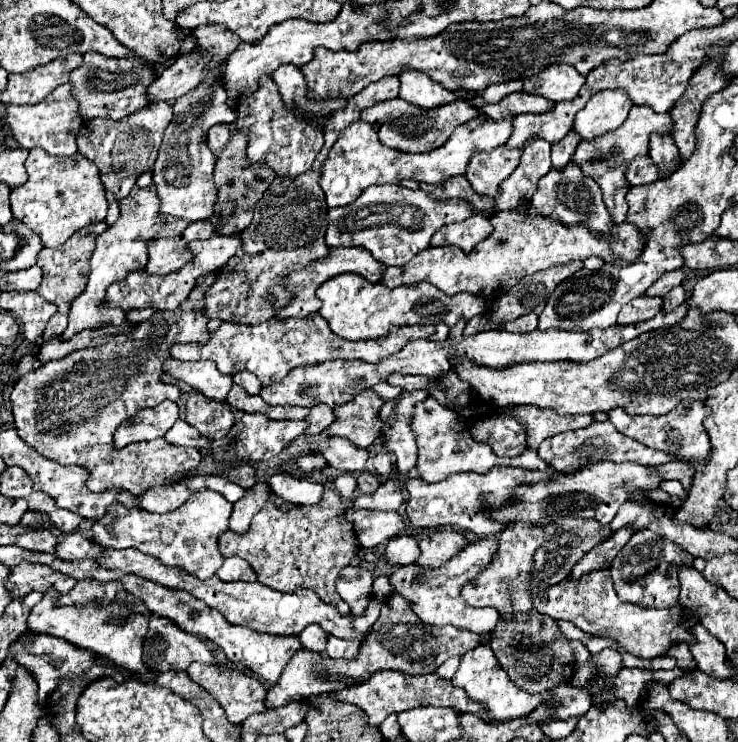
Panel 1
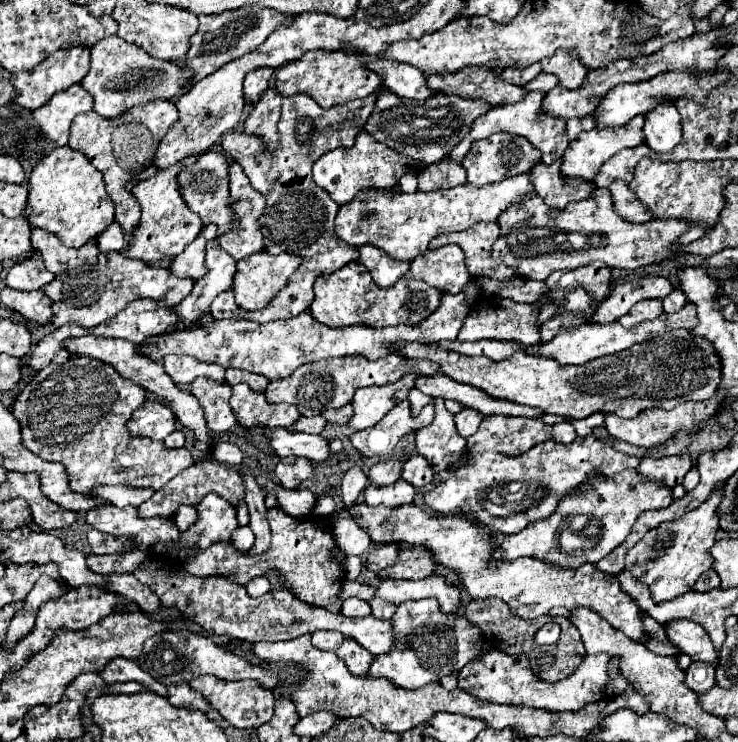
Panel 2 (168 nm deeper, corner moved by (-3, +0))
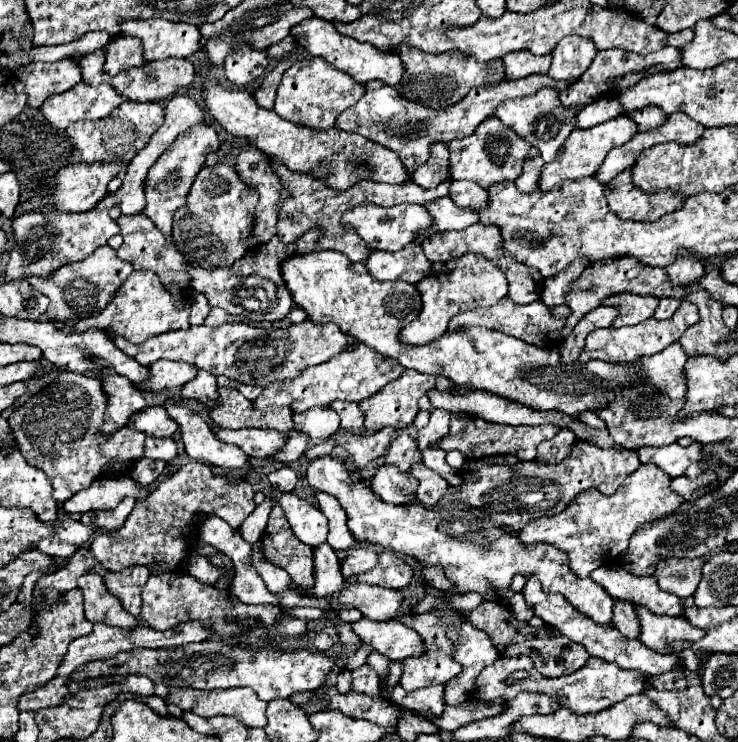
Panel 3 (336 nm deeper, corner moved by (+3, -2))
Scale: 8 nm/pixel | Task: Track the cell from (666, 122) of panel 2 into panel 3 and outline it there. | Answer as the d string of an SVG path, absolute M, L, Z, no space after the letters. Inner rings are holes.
M640 108L640 110L628 112L628 114L636 122L640 132L654 130L654 128L658 128L666 120L666 116L664 116L664 112L660 112L660 108Z

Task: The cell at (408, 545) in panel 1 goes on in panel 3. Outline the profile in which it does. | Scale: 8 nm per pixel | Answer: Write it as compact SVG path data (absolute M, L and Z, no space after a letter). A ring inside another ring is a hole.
M354 548L342 560L342 576L350 578L360 572L366 572L376 564L376 560L378 560L378 552L374 552L372 548Z

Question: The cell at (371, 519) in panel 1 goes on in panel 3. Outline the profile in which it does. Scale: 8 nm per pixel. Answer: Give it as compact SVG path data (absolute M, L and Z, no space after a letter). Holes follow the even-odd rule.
M322 456L308 464L306 474L308 484L314 490L322 490L334 496L348 514L348 528L356 540L370 542L384 546L392 552L400 552L406 556L416 558L422 564L442 566L446 576L458 584L462 592L478 592L486 600L490 598L496 604L508 606L518 620L530 620L532 608L524 602L524 596L510 590L510 582L516 572L524 574L526 578L536 574L542 582L544 592L558 592L562 594L578 612L592 618L598 624L612 624L612 606L614 600L608 596L600 584L590 578L578 578L568 568L566 552L550 546L550 544L520 544L516 532L508 532L492 524L486 516L480 516L472 508L424 508L422 504L384 504L380 498L374 496L372 488L364 480L352 480L352 470L332 458Z

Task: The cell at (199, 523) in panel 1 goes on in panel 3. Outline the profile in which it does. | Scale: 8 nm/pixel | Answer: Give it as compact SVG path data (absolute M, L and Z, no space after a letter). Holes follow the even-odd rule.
M128 498L128 500L122 500L116 510L108 510L108 512L86 512L86 514L82 514L80 522L86 524L86 526L96 526L96 528L108 530L108 532L120 530L122 524L124 524L124 520L126 520L128 514L132 512L134 502L136 502L136 500Z

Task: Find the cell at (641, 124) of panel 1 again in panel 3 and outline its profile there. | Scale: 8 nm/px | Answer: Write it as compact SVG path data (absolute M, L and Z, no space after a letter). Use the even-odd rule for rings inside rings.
M626 114L614 118L614 120L608 120L604 124L598 124L594 128L574 128L568 136L568 140L562 144L562 150L558 152L556 160L550 162L550 164L544 164L542 166L542 174L540 174L540 180L538 180L538 188L548 192L552 186L564 182L564 180L580 180L580 178L586 178L586 176L594 176L596 174L596 168L600 168L600 164L604 162L606 154L614 148L614 146L622 146L626 144L634 134L638 132L634 120Z

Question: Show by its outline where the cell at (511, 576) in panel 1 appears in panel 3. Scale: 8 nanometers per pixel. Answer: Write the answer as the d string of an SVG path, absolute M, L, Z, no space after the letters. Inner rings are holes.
M642 464L632 476L624 480L624 484L618 488L614 496L604 496L600 490L590 488L588 492L580 492L568 508L556 516L544 516L540 520L530 522L518 538L524 544L552 544L568 554L570 570L586 578L592 570L612 564L618 554L622 554L628 548L628 540L634 534L634 530L646 522L660 520L680 508L684 504L684 498L670 488L670 480L666 472L656 468L654 464Z

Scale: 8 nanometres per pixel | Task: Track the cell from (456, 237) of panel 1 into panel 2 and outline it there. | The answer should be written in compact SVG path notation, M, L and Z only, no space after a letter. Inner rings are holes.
M480 222L470 226L470 230L442 234L430 242L430 248L440 248L446 244L458 244L466 254L466 268L472 276L488 276L494 280L510 280L512 270L506 268L506 274L498 274L500 264L490 258L490 248L500 234L496 222Z

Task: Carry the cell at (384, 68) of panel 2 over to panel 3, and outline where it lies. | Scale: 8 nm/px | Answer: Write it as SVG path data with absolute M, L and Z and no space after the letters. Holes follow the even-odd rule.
M312 16L312 18L308 18L308 20L304 20L304 22L296 24L296 26L292 26L290 36L296 38L296 42L306 52L310 52L312 56L324 58L328 64L332 64L334 68L350 74L360 84L366 84L370 80L382 80L388 86L400 88L404 66L402 66L400 58L394 52L380 52L378 48L372 48L372 44L364 44L364 42L358 42L358 40L354 40L350 36L344 36L328 20Z

